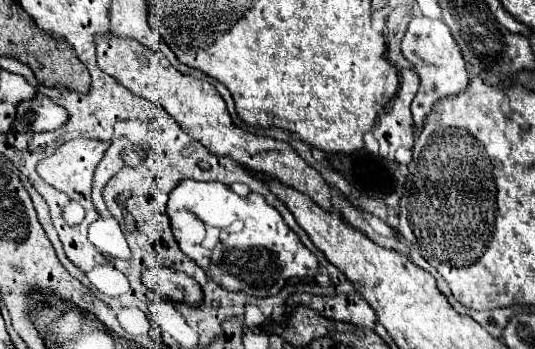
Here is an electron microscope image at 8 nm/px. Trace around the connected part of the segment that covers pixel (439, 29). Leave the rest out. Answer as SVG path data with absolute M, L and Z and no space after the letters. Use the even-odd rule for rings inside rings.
M414 18L400 42L400 50L404 54L404 58L414 66L418 78L420 78L420 88L414 96L412 102L412 114L414 114L414 122L416 122L416 132L422 128L424 118L428 116L428 112L432 110L432 106L452 94L460 94L466 90L468 86L468 78L466 78L466 66L464 66L464 58L460 54L460 48L456 46L450 28L440 22L440 20L430 20L430 18Z

